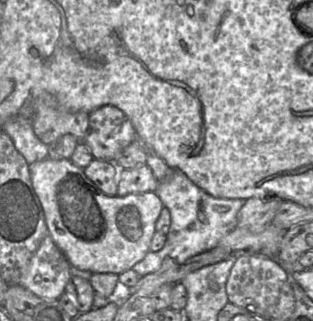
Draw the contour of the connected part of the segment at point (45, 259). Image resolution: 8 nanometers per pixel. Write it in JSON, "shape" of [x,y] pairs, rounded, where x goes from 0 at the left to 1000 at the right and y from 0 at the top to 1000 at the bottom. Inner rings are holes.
{"shape":[[[150,729],[67,857],[61,888],[134,931],[185,935],[227,869],[224,832],[211,798]]]}

